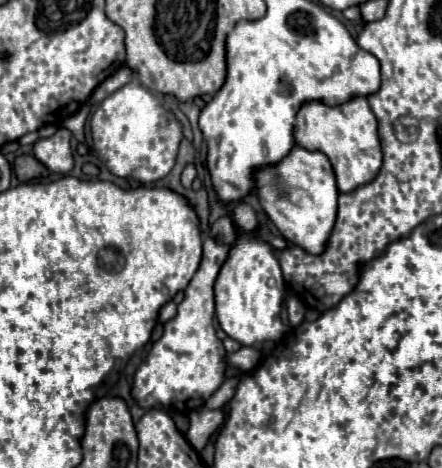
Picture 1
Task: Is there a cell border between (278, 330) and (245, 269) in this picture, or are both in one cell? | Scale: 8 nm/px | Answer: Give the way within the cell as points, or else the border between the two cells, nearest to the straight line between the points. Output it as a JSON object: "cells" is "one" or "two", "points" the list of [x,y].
{"cells":"one","points":[[266,328],[247,317],[236,304]]}

